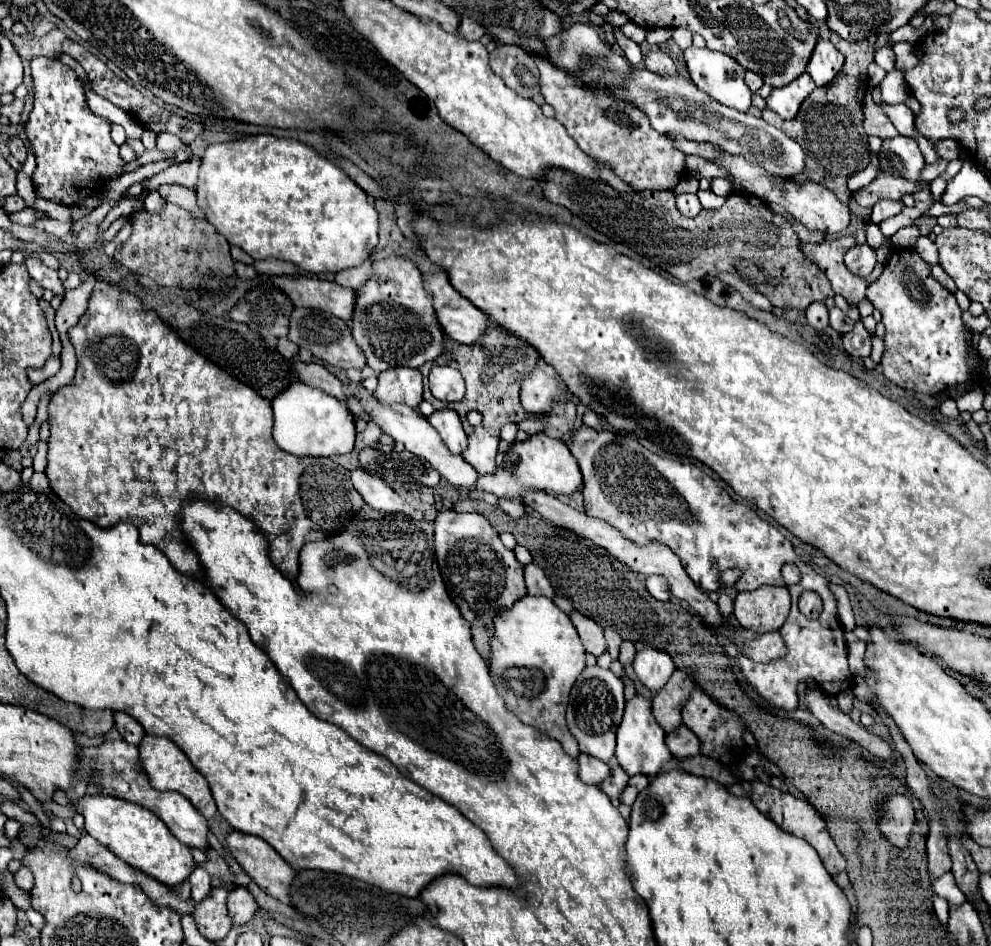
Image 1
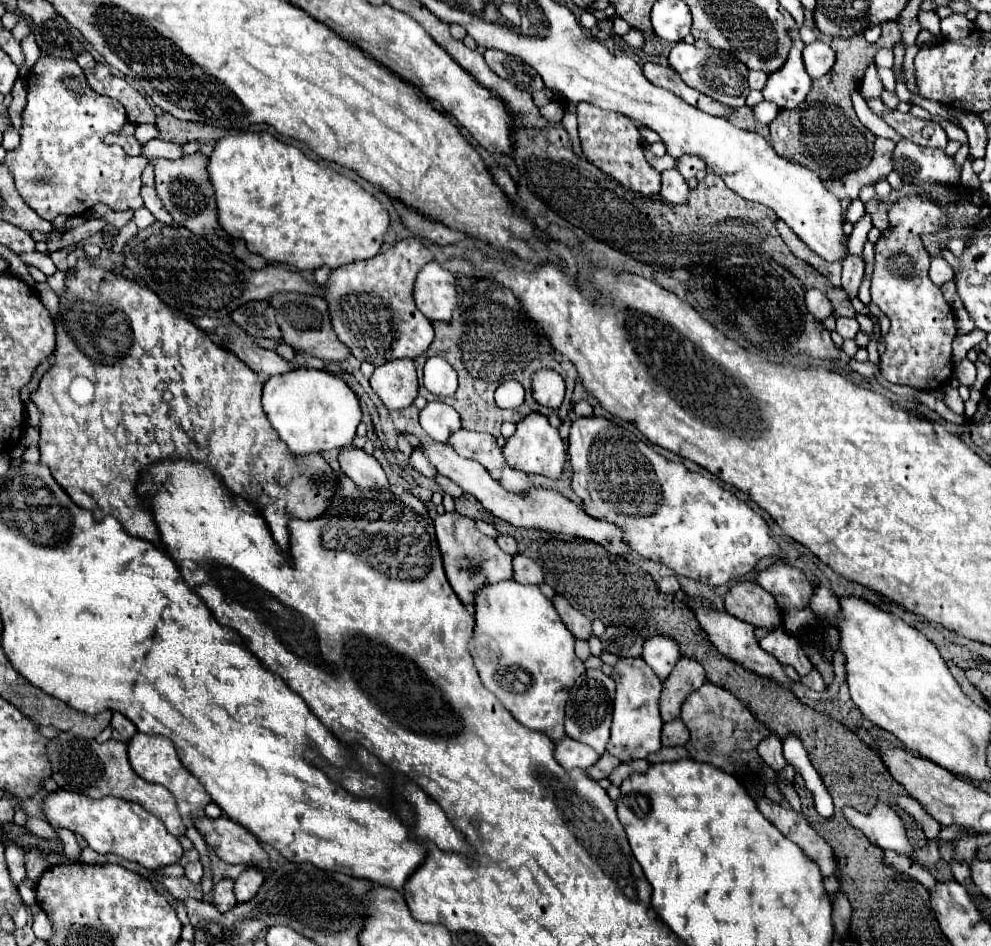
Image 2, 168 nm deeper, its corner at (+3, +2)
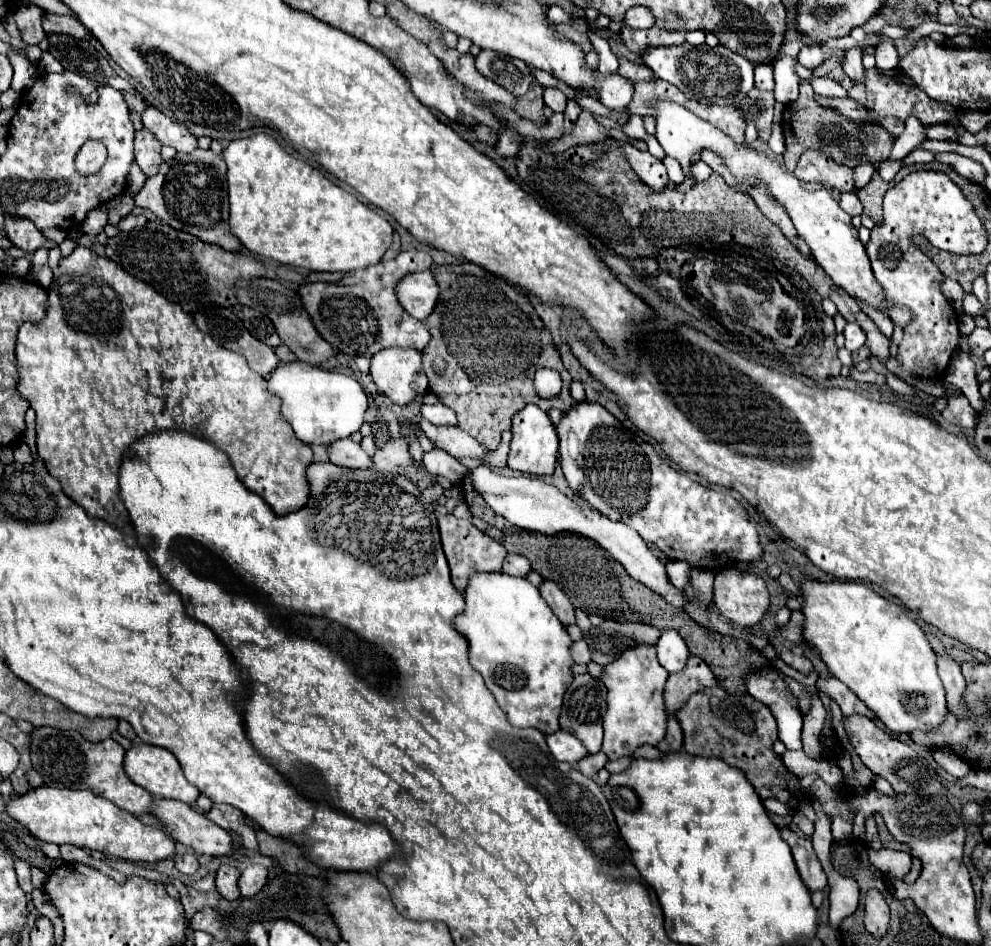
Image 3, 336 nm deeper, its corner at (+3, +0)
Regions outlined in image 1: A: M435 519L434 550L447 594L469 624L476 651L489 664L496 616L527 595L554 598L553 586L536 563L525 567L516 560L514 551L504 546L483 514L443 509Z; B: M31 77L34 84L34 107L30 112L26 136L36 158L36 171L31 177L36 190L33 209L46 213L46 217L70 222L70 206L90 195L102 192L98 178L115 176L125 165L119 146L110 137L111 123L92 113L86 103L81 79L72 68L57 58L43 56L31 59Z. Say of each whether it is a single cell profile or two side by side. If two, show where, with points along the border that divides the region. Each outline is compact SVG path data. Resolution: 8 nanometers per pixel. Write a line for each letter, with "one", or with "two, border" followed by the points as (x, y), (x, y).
A: two, border (524, 566), (523, 576), (527, 594)
B: two, border (36, 197), (50, 199), (69, 207)

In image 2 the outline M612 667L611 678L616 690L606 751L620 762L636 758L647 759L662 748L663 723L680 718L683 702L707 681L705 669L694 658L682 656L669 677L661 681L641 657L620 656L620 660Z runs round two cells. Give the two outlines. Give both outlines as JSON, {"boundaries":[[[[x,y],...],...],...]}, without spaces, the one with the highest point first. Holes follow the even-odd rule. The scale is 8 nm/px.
{"boundaries":[[[[620,656],[620,660],[612,667],[611,678],[615,682],[616,690],[606,751],[620,762],[636,758],[647,759],[662,748],[661,734],[664,722],[660,715],[659,701],[663,681],[641,657]]],[[[682,656],[671,674],[663,681],[659,708],[663,722],[680,718],[687,697],[707,681],[705,669],[694,658]]]]}

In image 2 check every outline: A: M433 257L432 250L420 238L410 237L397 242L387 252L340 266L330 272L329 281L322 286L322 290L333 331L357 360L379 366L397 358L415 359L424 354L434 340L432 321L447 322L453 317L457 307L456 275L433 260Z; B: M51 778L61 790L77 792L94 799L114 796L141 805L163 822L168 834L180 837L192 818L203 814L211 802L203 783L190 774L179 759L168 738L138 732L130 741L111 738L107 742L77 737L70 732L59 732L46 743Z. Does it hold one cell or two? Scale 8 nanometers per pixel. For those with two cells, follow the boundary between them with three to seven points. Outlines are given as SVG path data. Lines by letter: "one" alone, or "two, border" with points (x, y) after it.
A: two, border (432, 260), (416, 274), (412, 285), (414, 305), (431, 321)
B: two, border (127, 742), (130, 767), (145, 780), (159, 783), (172, 795), (176, 810), (186, 825)

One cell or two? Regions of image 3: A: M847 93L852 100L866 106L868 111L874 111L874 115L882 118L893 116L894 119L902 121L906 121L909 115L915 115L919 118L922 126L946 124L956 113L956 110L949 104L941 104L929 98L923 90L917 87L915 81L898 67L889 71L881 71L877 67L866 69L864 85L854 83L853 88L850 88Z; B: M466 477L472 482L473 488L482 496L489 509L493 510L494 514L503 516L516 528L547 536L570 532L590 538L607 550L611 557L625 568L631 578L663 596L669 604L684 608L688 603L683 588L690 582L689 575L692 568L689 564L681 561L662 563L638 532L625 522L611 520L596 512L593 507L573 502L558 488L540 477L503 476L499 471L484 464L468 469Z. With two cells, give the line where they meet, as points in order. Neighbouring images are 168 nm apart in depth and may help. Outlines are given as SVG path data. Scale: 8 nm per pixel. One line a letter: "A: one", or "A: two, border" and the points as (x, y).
A: one
B: two, border (666, 563), (665, 570), (668, 580), (682, 591)

